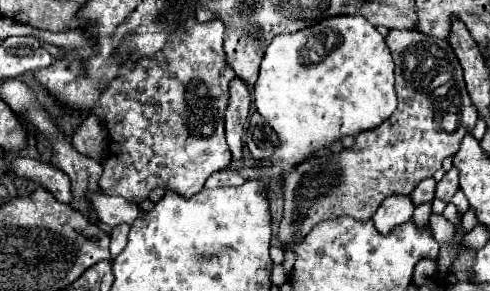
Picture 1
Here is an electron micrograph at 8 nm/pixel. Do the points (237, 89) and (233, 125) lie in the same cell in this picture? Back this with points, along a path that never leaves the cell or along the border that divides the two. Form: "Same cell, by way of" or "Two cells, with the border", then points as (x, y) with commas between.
Same cell, by way of (234, 114)

